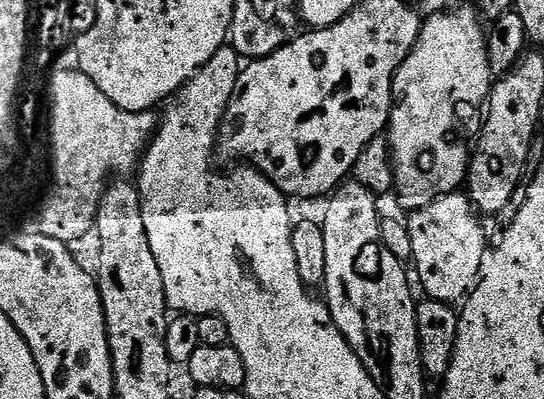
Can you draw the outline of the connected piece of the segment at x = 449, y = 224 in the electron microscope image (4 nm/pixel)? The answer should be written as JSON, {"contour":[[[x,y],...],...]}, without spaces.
{"contour":[[[454,193],[452,195],[441,195],[431,205],[412,212],[408,216],[407,226],[411,239],[412,266],[417,266],[417,275],[421,278],[421,287],[424,294],[430,299],[438,299],[440,303],[456,304],[464,300],[469,292],[473,290],[486,262],[485,237],[487,241],[487,227],[481,224],[482,216],[473,206],[468,194]]]}

